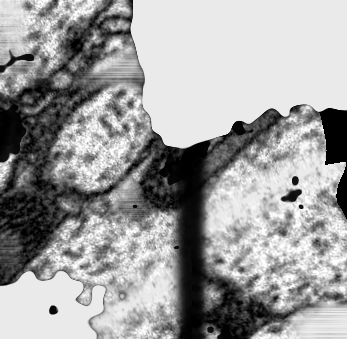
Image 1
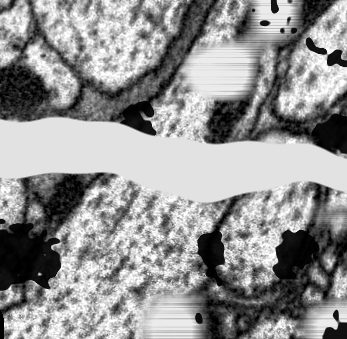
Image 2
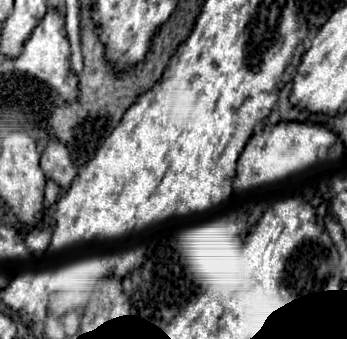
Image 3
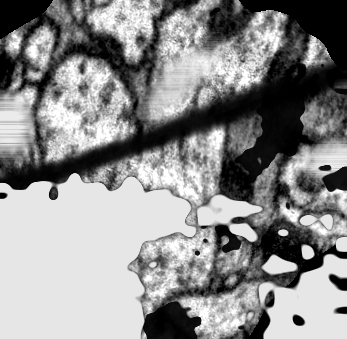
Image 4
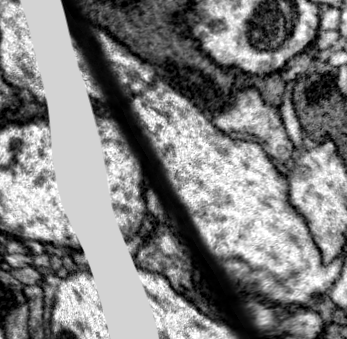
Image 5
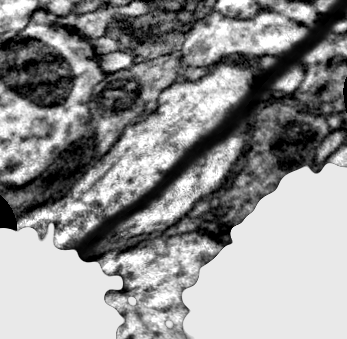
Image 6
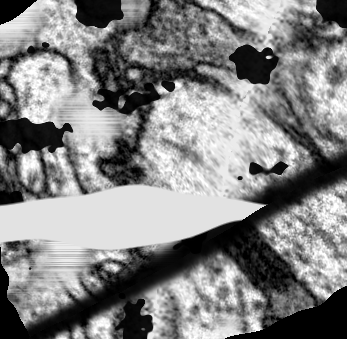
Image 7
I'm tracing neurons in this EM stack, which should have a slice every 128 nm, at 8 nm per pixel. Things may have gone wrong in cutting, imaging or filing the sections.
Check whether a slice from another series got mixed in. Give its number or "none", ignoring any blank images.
none

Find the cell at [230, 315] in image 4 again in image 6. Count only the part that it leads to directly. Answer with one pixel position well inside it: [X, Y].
[207, 39]

